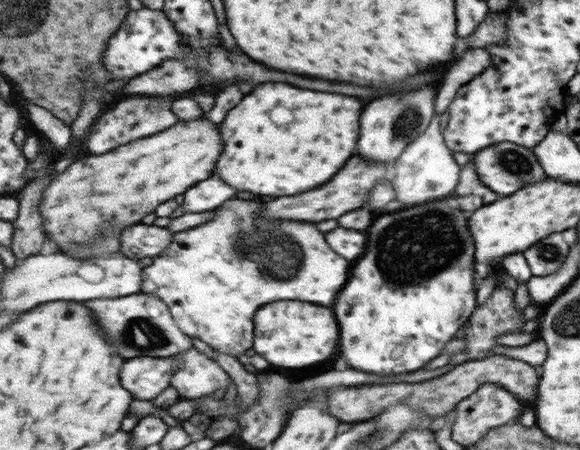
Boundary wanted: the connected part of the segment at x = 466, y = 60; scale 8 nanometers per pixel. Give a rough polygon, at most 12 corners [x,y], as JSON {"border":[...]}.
{"border":[[483,48],[466,49],[448,70],[448,82],[436,97],[437,114],[443,115],[459,88],[490,64]]}

